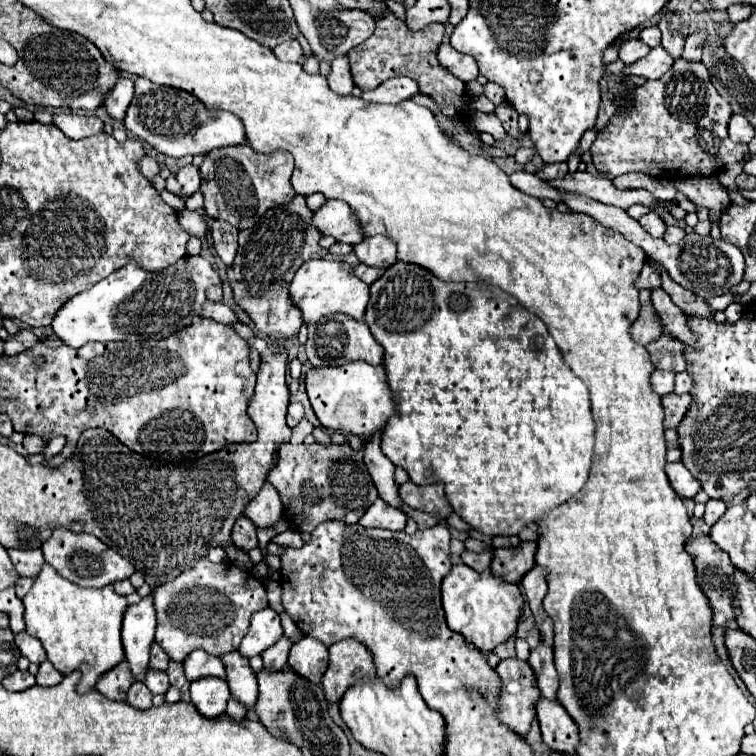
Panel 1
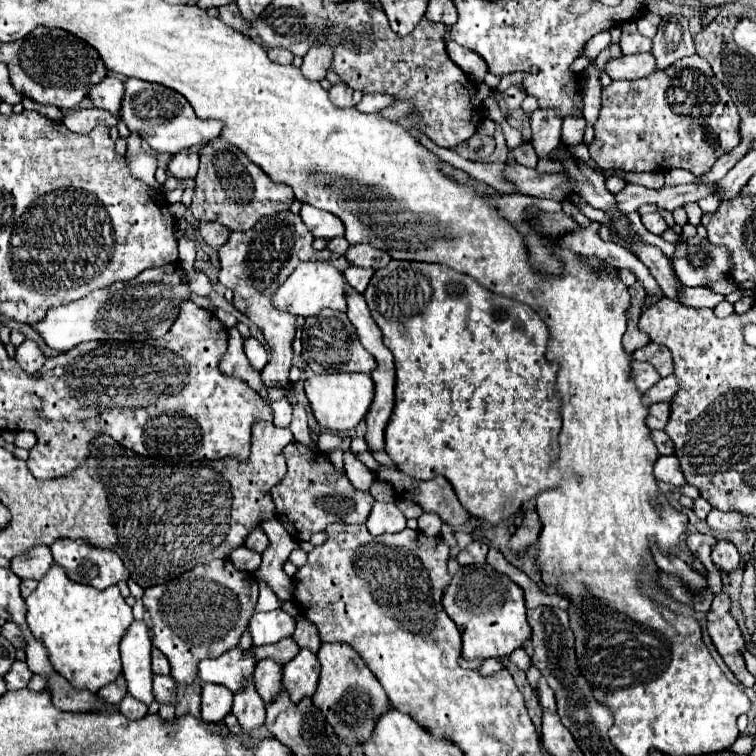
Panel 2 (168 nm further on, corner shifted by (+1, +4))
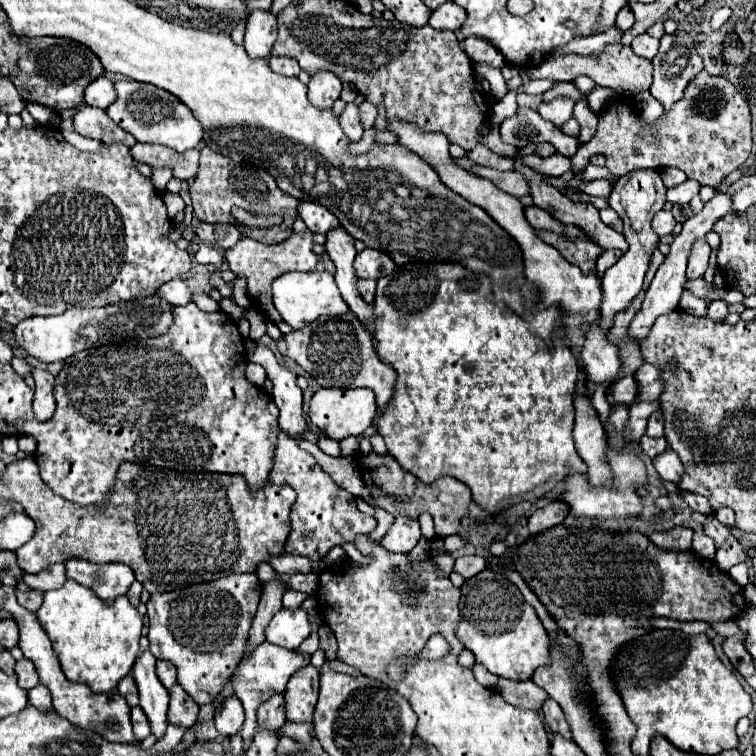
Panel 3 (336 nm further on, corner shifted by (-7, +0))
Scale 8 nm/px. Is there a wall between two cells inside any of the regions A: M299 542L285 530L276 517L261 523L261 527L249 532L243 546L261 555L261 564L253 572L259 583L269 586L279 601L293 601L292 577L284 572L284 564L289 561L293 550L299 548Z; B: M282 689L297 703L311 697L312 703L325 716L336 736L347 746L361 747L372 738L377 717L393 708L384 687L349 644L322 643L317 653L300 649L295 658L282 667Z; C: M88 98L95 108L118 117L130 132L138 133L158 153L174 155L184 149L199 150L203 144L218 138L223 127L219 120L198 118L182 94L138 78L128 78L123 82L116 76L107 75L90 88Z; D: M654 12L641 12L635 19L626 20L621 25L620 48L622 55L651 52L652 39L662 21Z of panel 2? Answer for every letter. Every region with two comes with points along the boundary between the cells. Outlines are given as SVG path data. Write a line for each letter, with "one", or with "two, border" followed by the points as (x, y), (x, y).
A: two, border (261, 527), (268, 539), (268, 546), (262, 554)
B: two, border (317, 653), (316, 656), (319, 663), (318, 679), (315, 692), (310, 696)
C: two, border (123, 82), (121, 100), (119, 117)
D: two, border (635, 19), (636, 28), (643, 35), (650, 38)

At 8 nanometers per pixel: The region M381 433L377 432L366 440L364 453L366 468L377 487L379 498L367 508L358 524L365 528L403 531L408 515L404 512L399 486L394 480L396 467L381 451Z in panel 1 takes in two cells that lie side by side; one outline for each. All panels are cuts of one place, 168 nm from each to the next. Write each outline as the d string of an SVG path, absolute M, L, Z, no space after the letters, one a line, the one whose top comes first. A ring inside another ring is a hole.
M381 433L373 434L373 437L366 440L364 461L367 471L373 483L377 487L378 496L393 508L404 511L402 499L399 495L399 486L395 483L395 465L381 451Z
M377 498L373 505L367 508L367 512L359 520L358 524L365 528L381 528L394 531L403 531L406 526L408 515L406 512L397 510L387 504L381 498Z

